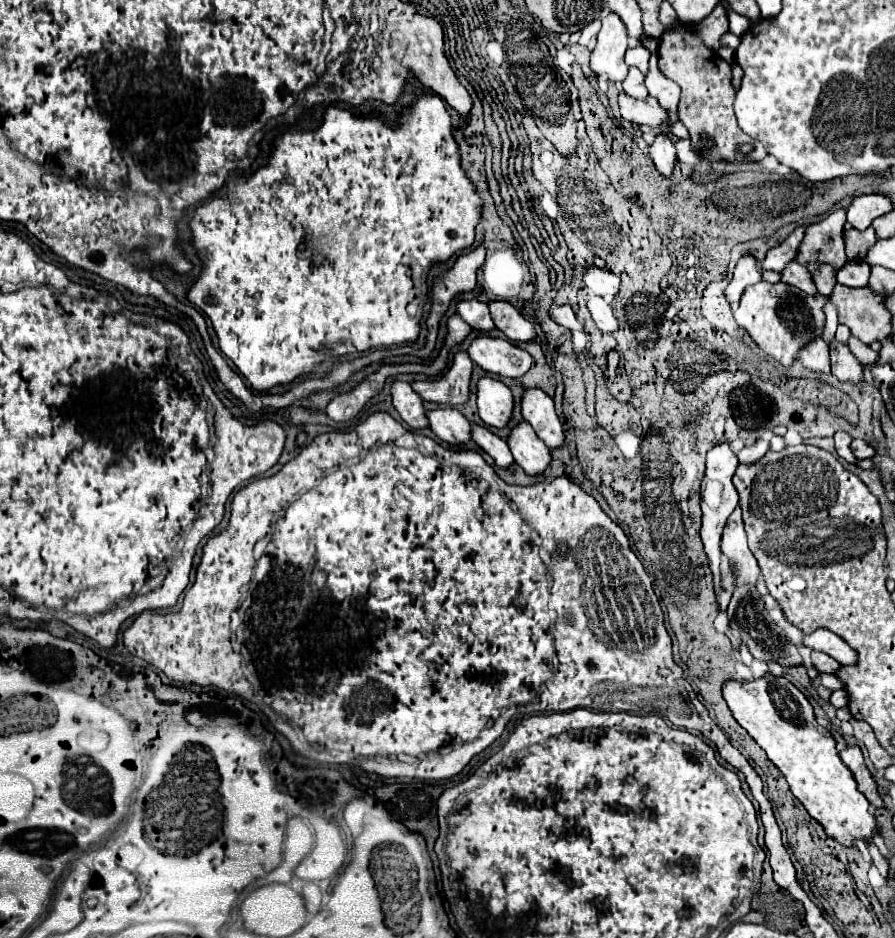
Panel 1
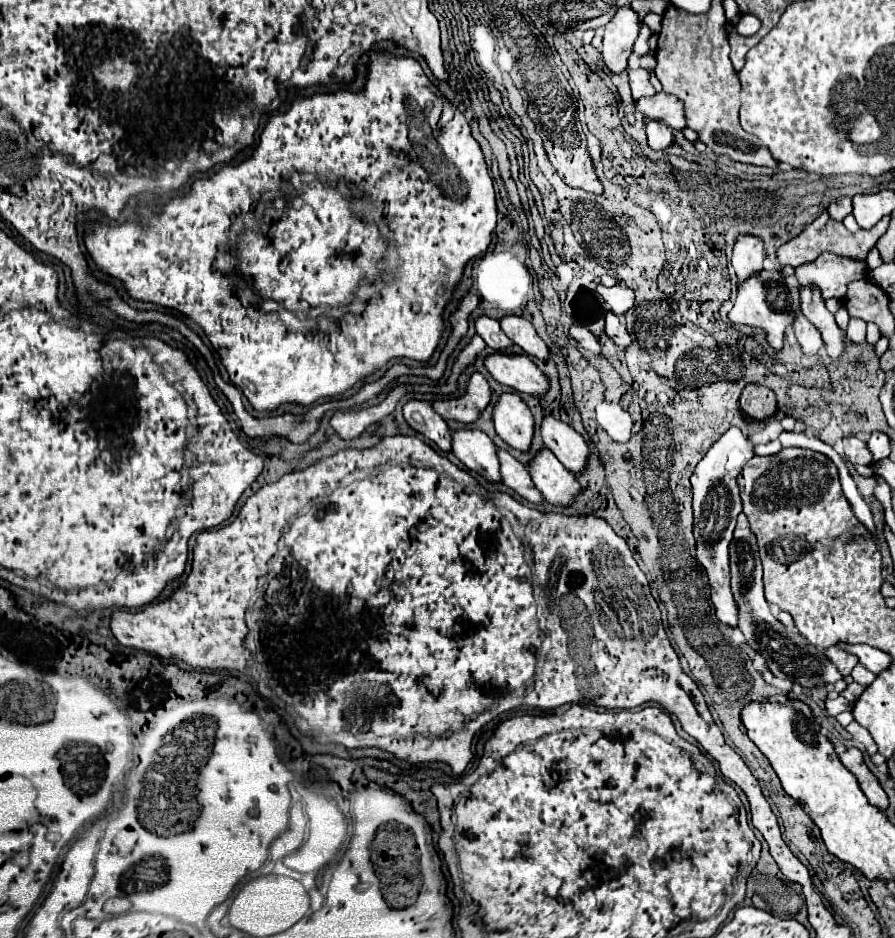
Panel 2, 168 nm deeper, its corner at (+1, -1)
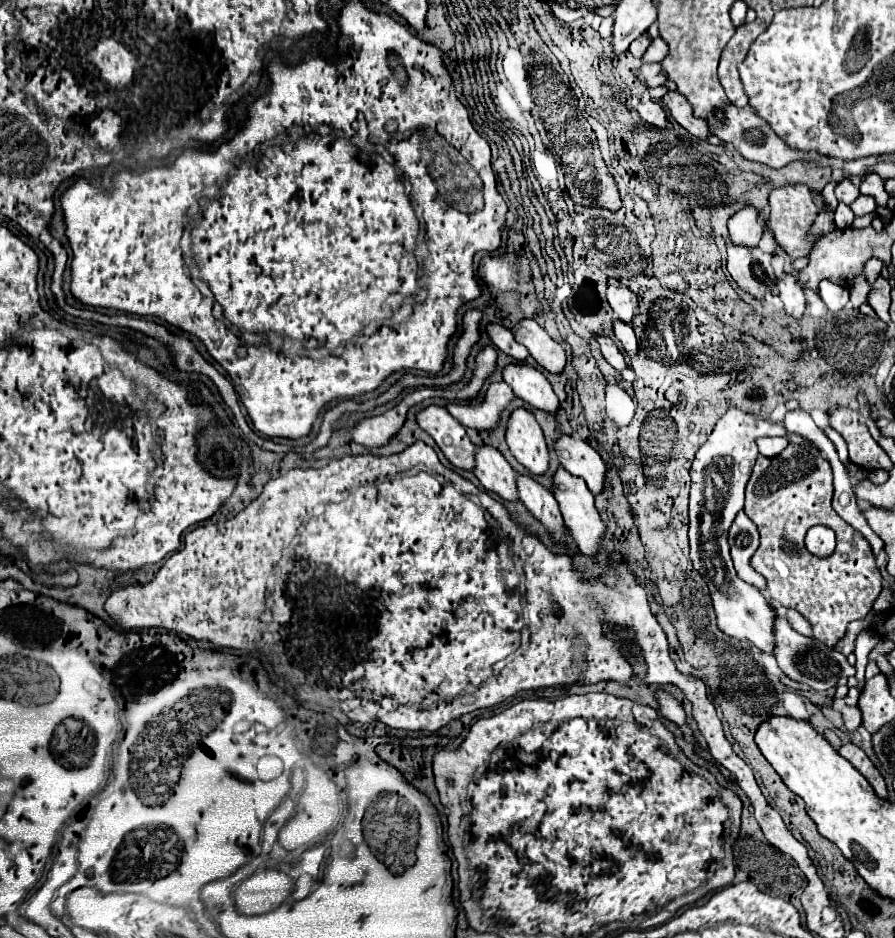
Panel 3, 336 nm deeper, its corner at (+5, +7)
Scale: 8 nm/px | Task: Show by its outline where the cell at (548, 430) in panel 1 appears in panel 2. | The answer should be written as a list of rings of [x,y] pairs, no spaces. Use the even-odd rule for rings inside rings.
[[[548,416],[542,422],[542,438],[546,448],[556,454],[556,458],[572,474],[582,474],[586,470],[590,446],[574,428],[570,428],[562,420],[556,420],[554,416]]]

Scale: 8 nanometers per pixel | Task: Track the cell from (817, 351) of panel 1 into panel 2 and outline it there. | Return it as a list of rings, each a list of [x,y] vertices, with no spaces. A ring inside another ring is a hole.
[[[798,314],[798,318],[794,318],[792,326],[794,326],[796,338],[798,338],[804,354],[814,356],[814,354],[820,352],[820,348],[824,348],[824,342],[820,338],[820,332],[802,314]]]

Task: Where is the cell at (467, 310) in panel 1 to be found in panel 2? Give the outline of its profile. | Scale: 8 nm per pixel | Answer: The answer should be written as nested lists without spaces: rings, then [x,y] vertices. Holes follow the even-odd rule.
[[[480,316],[476,320],[476,332],[484,338],[484,342],[492,348],[492,350],[498,350],[498,352],[506,352],[514,342],[510,342],[510,338],[502,332],[500,328],[500,322],[498,320],[492,320],[488,316]]]

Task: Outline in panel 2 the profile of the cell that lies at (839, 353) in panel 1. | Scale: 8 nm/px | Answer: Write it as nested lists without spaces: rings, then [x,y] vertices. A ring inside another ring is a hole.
[[[800,288],[802,296],[800,296],[800,306],[802,306],[802,314],[820,330],[822,340],[826,344],[828,356],[830,358],[838,358],[844,350],[844,340],[842,340],[842,330],[838,328],[834,314],[830,314],[824,306],[824,300],[820,298],[820,292],[814,288]]]

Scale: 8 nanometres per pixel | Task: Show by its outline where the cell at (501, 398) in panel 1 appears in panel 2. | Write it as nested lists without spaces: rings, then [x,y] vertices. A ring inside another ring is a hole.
[[[502,394],[494,406],[496,434],[514,450],[528,452],[534,438],[534,418],[518,394]]]

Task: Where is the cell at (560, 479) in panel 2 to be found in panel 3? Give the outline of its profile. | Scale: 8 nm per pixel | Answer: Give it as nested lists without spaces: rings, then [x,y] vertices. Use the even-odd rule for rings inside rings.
[[[562,466],[554,472],[554,482],[552,482],[552,494],[560,506],[560,512],[562,512],[562,518],[564,518],[564,524],[572,530],[572,536],[578,544],[578,548],[584,552],[584,554],[596,554],[598,552],[598,544],[606,532],[606,526],[604,522],[600,520],[598,516],[598,510],[594,508],[594,496],[592,492],[588,490],[586,482],[582,482],[582,478],[578,476],[572,476],[568,470],[564,470]]]

